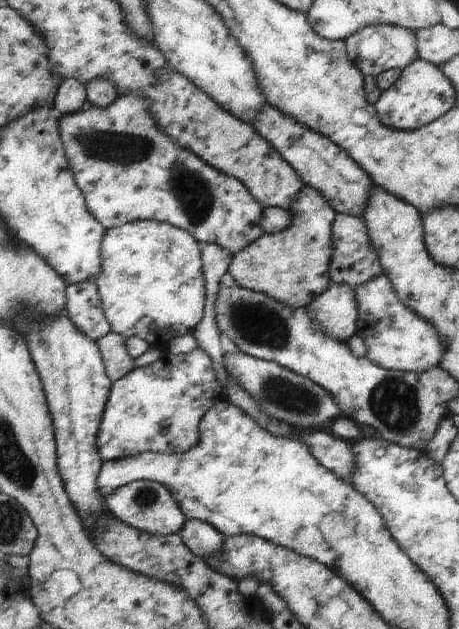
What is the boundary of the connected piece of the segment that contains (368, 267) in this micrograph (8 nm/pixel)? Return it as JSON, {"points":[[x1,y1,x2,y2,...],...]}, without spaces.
{"points":[[336,213,331,224,330,236,331,257,328,263,328,278,331,282,345,284,354,289,382,273,382,267,361,218]]}

